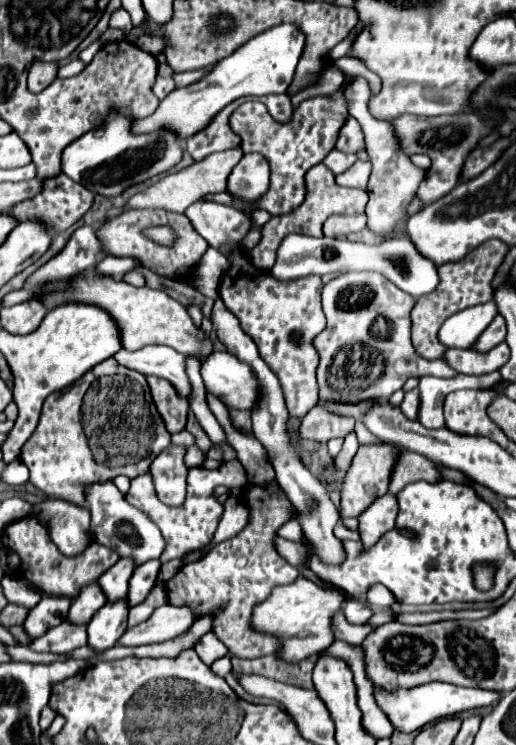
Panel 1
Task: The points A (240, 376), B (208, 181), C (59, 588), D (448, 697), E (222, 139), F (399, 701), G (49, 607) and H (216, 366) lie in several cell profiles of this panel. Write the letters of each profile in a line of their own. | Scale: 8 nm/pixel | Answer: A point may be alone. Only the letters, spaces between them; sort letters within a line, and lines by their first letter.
A H
B
C
D F
E
G

